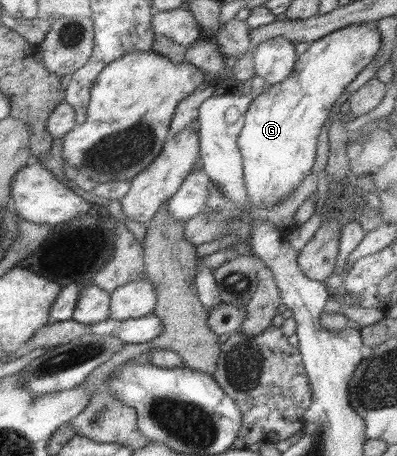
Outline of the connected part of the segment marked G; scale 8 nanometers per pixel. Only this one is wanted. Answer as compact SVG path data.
M350 24L327 33L309 43L309 47L297 57L293 71L280 83L265 85L250 102L244 113L244 123L239 131L237 146L241 153L243 180L246 186L250 209L259 203L278 205L285 200L314 165L316 137L328 119L330 108L342 95L346 86L370 63L380 49L380 32L370 24Z

